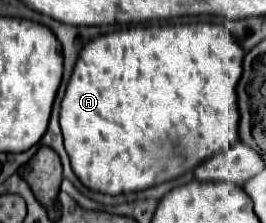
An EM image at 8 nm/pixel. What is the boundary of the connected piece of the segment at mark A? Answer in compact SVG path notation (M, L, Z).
M188 23L188 25L134 25L141 27L128 27L100 35L94 41L90 41L74 67L72 79L68 83L66 95L62 99L62 109L60 109L60 127L64 133L64 145L72 161L72 169L76 171L76 177L92 191L108 193L108 195L120 195L120 193L132 193L132 191L142 191L154 185L160 185L164 181L176 179L184 175L188 169L194 169L198 163L204 159L226 151L236 139L238 139L238 123L240 123L240 113L238 113L238 95L236 95L236 85L242 77L242 59L244 51L242 47L232 39L232 35L226 31L222 25L210 25L210 23Z

